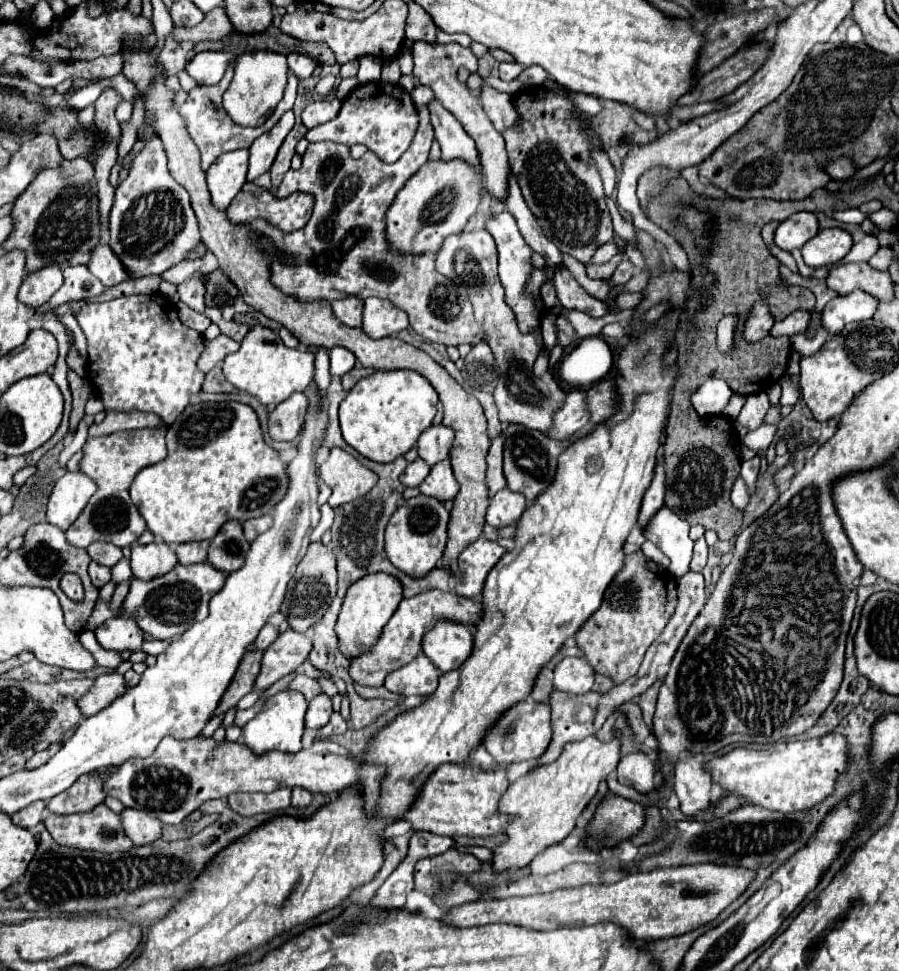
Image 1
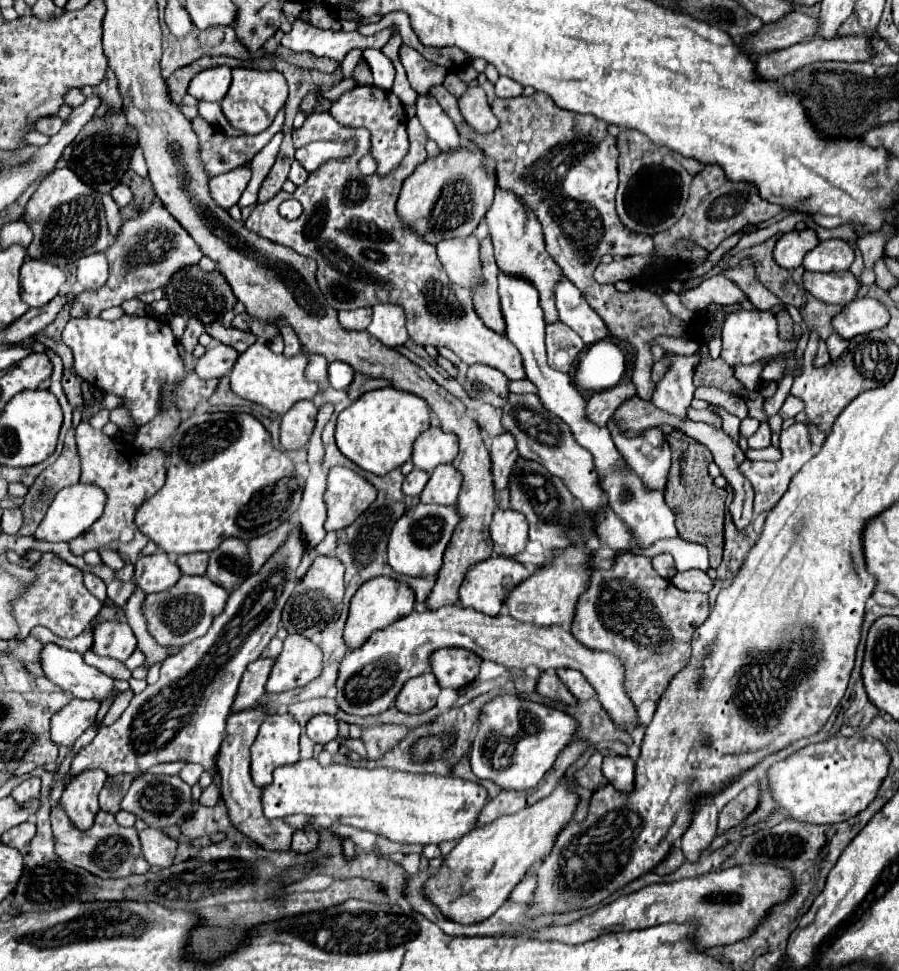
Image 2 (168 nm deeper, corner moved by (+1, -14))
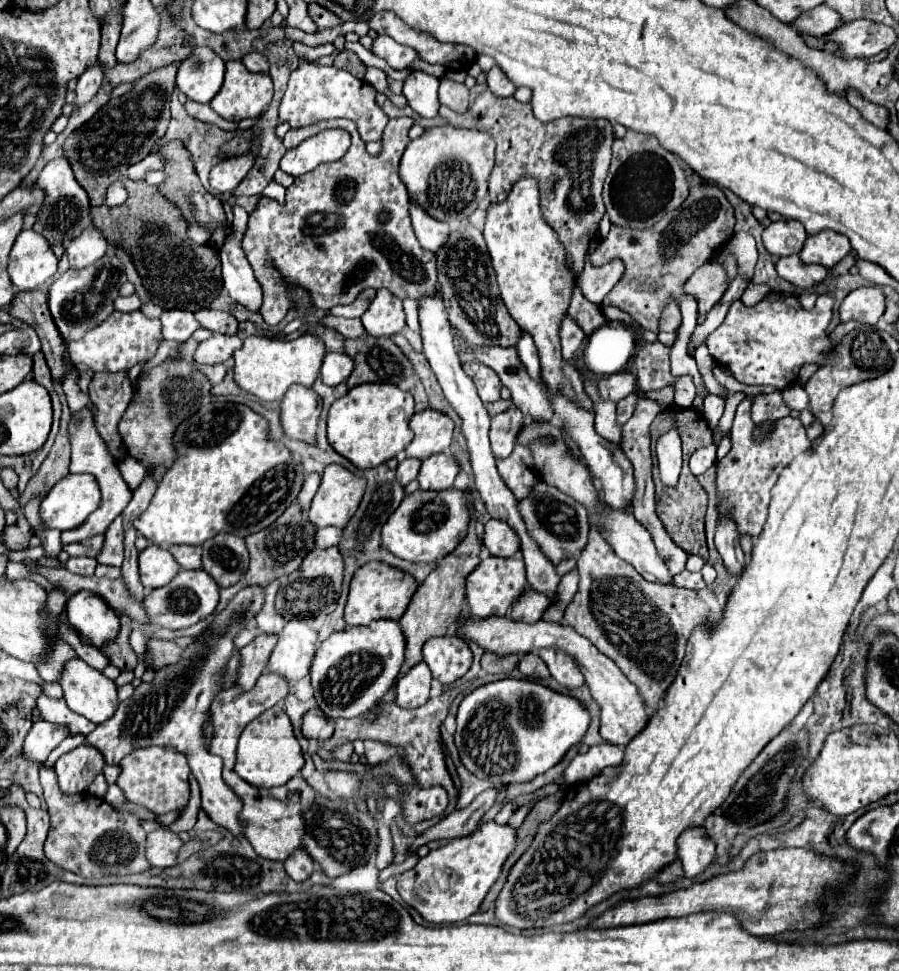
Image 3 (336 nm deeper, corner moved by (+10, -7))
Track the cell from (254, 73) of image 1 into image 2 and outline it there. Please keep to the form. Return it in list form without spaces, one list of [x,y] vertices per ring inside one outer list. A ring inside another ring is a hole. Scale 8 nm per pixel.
[[[233,68],[233,84],[229,86],[229,96],[221,100],[221,110],[227,122],[243,134],[255,136],[269,128],[275,114],[283,108],[287,100],[287,82],[277,70],[253,70],[253,68]]]

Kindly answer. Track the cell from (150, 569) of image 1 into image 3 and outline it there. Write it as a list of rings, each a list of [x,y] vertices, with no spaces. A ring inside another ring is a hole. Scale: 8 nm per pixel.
[[[148,545],[140,553],[140,581],[148,589],[158,589],[168,585],[172,577],[180,571],[180,565],[176,565],[176,559],[170,555],[166,547],[160,545]]]

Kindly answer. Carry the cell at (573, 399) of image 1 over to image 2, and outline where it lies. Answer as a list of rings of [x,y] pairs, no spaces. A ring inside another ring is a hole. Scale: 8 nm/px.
[[[627,380],[623,384],[617,384],[613,388],[609,388],[609,390],[595,392],[587,400],[585,416],[589,416],[589,420],[593,420],[593,424],[597,424],[597,426],[607,426],[607,422],[613,416],[613,412],[617,410],[617,406],[621,406],[635,392],[637,392],[637,388],[635,388],[635,384],[631,380]]]

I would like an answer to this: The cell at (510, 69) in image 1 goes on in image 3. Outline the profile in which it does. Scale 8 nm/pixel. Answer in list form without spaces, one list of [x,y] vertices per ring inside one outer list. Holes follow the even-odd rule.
[[[494,65],[494,67],[486,73],[486,77],[488,77],[488,89],[490,89],[496,97],[512,97],[512,95],[514,95],[516,85],[512,85],[512,81],[508,81],[506,73],[504,73],[498,65]]]

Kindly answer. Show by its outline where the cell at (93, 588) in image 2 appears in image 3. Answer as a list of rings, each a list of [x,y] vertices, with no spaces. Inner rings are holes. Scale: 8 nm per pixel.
[[[70,557],[66,561],[66,569],[70,573],[76,573],[76,575],[94,575],[94,567],[96,567],[96,559],[92,557]]]

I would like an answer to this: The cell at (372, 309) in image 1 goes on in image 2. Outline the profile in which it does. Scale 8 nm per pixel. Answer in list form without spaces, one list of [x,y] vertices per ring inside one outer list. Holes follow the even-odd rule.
[[[397,304],[373,306],[373,318],[371,318],[371,324],[367,326],[367,332],[391,348],[405,344],[409,336],[405,330],[403,308]]]

